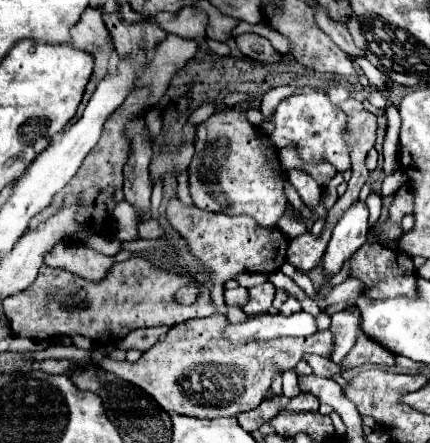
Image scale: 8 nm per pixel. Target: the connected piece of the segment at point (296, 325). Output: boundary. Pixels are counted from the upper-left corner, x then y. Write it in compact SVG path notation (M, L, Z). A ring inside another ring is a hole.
M296 312L290 316L284 314L264 314L252 316L244 324L230 324L226 328L226 338L232 342L244 340L272 340L284 336L312 336L316 334L316 318L308 312Z

